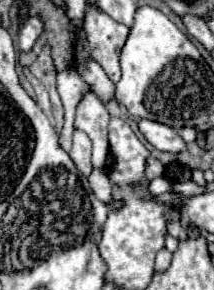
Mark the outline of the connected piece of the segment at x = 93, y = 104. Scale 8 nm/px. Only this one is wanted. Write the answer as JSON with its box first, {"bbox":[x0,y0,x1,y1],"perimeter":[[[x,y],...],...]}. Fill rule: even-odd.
{"bbox":[75,91,111,167],"perimeter":[[[87,91],[77,105],[75,129],[85,131],[93,143],[93,167],[101,167],[105,163],[105,155],[109,151],[109,139],[107,139],[109,121],[111,115],[105,109],[105,105],[97,99],[93,91]]]}

